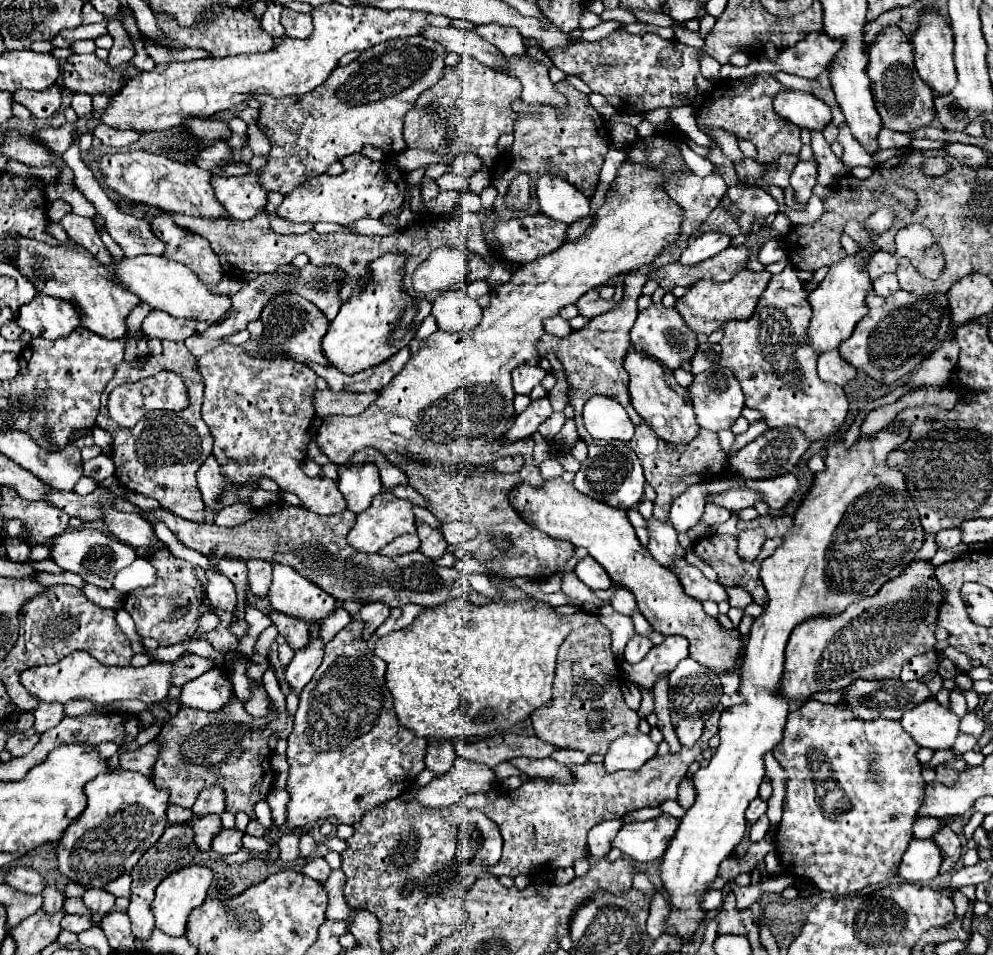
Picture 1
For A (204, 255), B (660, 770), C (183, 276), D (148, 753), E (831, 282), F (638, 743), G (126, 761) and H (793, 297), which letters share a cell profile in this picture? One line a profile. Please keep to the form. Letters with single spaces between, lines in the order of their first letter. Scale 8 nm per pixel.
A
B
C
D G
E
F
H

